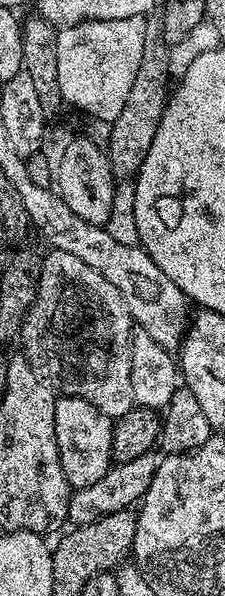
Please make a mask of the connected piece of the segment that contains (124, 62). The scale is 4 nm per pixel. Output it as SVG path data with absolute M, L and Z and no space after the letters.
M139 17L83 21L64 27L57 35L59 92L64 101L93 118L112 120L113 112L119 112L119 108L111 106L111 98L127 104L127 92L131 92L139 60L143 60L145 24L146 19Z

